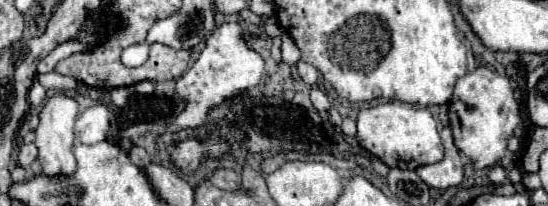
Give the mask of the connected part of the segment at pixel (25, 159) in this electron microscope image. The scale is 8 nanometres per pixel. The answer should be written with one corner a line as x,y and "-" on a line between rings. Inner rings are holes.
34,143
22,145
22,149
18,151
18,159
16,159
18,167
26,167
26,165
30,165
30,163
36,159
36,155
38,155
38,151
36,151
36,145
34,145

